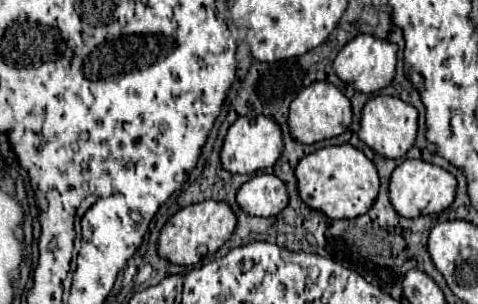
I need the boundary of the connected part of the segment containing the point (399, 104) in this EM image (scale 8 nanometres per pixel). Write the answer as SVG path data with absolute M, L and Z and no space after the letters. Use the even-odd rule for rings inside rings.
M375 96L363 106L357 136L373 152L385 158L401 158L413 146L415 134L417 134L417 110L411 104L405 104L403 100L393 96Z

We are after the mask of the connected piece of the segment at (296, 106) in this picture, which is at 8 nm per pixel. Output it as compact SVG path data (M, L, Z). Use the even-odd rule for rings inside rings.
M315 82L307 86L301 94L297 94L297 98L289 106L287 126L291 130L291 138L301 144L315 144L335 138L341 132L345 132L349 124L351 124L351 104L347 96L327 82Z

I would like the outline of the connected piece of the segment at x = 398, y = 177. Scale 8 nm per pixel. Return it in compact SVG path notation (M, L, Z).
M405 160L391 174L389 200L399 216L419 218L419 216L427 216L427 214L445 210L455 198L455 186L457 186L457 182L447 170L433 166L429 162L423 162L423 160Z

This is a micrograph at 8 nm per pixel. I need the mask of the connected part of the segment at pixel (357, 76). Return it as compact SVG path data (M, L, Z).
M359 34L353 42L347 42L333 62L333 72L343 84L353 86L357 92L371 94L385 88L395 76L397 64L397 46L389 42L381 42L379 38L369 38L369 34Z

